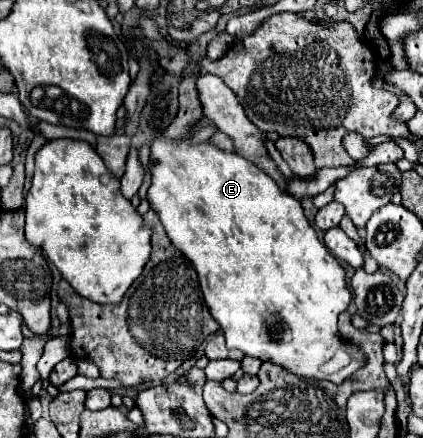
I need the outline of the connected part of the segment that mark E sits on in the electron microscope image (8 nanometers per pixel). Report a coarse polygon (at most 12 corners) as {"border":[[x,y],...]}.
{"border":[[165,138],[147,200],[227,346],[341,384],[345,270],[301,202]]}

